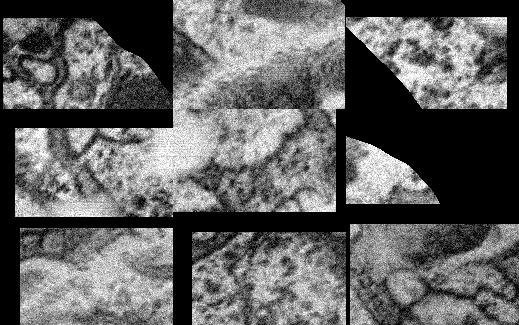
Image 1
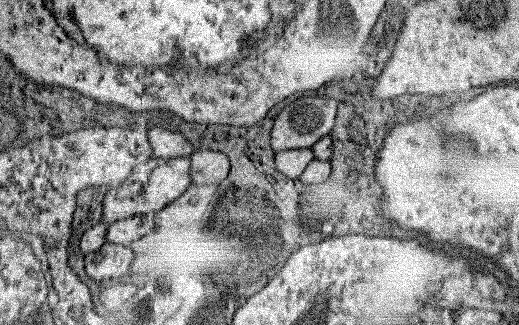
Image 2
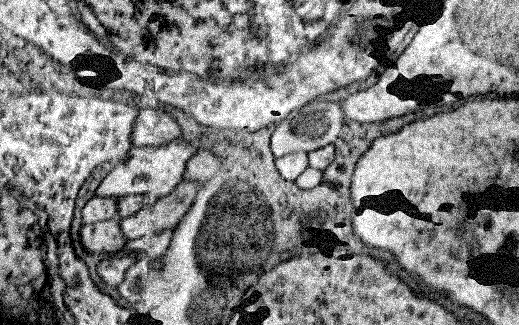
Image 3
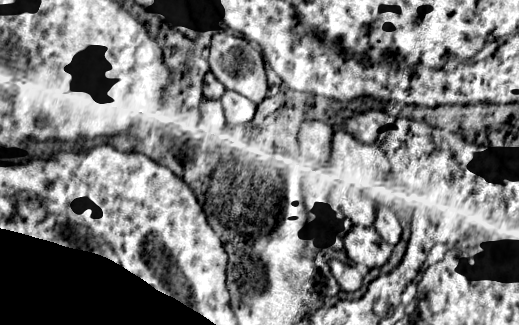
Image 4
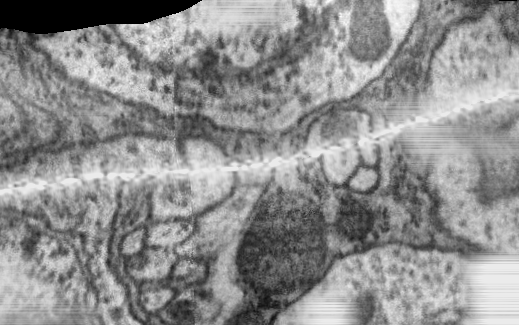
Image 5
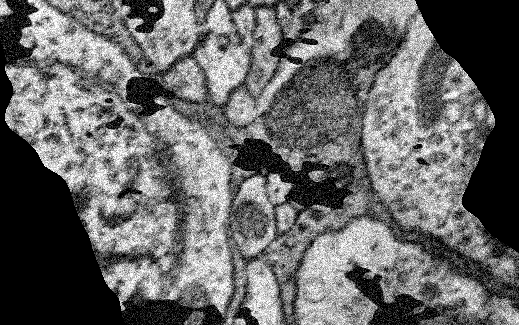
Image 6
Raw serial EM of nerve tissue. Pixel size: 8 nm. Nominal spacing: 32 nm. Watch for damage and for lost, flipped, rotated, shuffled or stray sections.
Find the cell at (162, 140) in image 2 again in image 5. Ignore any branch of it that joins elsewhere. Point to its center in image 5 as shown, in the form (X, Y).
(198, 152)

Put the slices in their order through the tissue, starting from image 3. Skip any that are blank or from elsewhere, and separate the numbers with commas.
3, 6, 4, 1, 2, 5

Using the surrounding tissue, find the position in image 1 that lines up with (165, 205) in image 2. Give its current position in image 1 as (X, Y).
(461, 297)

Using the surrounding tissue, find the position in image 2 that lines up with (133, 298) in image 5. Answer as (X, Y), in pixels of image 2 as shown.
(93, 297)

